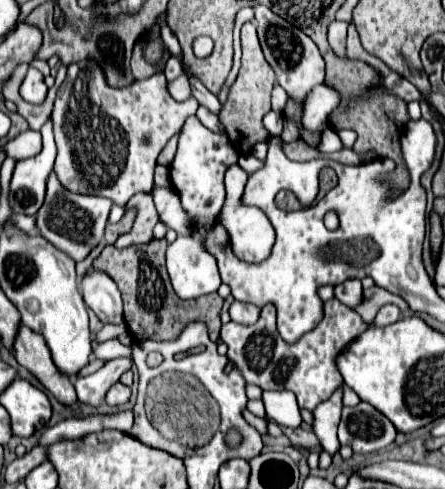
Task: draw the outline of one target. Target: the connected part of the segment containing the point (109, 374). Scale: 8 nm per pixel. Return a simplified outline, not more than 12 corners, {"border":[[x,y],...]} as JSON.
{"border":[[116,358],[76,378],[78,402],[98,408],[132,360]]}

